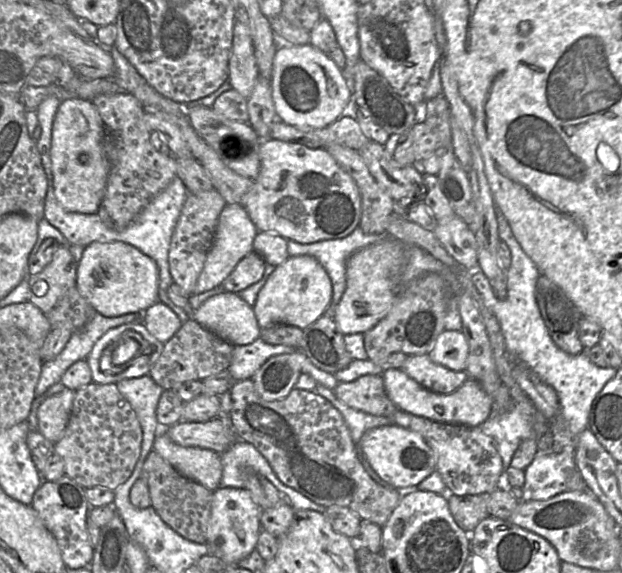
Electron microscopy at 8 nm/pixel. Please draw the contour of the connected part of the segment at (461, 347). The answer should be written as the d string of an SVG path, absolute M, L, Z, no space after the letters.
M444 330L428 353L432 362L453 371L465 371L468 342L462 331Z

